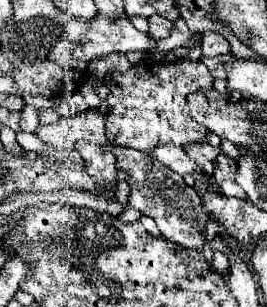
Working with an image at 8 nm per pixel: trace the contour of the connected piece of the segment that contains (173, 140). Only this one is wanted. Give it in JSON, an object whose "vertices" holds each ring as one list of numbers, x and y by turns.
{"vertices":[[180,59,172,65,150,63,136,65,128,73,112,75,106,79,110,89,108,107,110,115,106,119,106,135,114,145,126,145,132,149,154,149,154,145,176,145,186,147,202,143,208,131,198,125,186,107,186,97,198,89,210,89,214,77,202,61]]}

